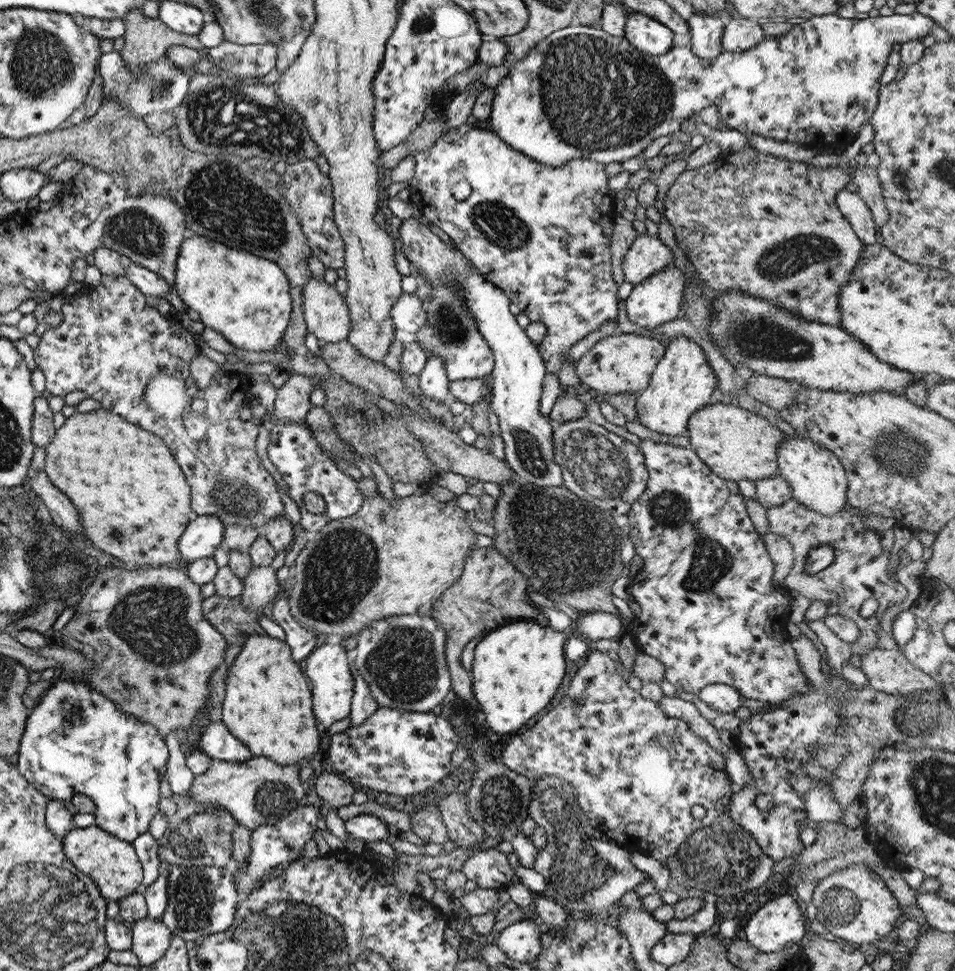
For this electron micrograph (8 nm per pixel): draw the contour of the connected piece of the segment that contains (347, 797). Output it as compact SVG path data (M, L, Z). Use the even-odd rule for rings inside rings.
M336 772L314 775L315 794L323 805L330 809L338 809L351 802L353 792L359 789L351 780L343 780L343 776Z

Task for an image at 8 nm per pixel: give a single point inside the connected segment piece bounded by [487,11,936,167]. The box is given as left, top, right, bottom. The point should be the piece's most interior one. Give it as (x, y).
(581, 93)

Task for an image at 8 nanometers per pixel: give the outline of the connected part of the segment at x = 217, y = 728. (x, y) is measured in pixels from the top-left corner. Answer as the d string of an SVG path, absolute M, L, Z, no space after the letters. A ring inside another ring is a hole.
M218 717L211 719L201 735L199 749L211 760L243 763L252 758L249 750L229 734Z

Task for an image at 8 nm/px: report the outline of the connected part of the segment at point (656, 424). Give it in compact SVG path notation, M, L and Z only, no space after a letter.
M677 334L669 338L664 346L665 351L657 361L647 388L638 391L635 398L635 421L643 426L671 436L686 436L686 426L689 416L699 408L709 405L711 394L717 387L717 377L711 371L705 353L694 340Z

